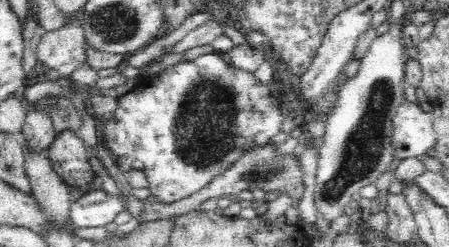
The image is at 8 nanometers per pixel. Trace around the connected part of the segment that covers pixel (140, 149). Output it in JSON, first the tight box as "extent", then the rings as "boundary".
{"extent":[101,53,283,203],"boundary":[[[219,53],[202,54],[191,61],[168,66],[138,83],[118,99],[114,116],[101,129],[106,146],[117,155],[123,171],[142,171],[149,191],[157,202],[173,203],[189,197],[225,173],[246,151],[268,144],[283,123],[278,96],[264,85],[255,72],[235,69]]]}

